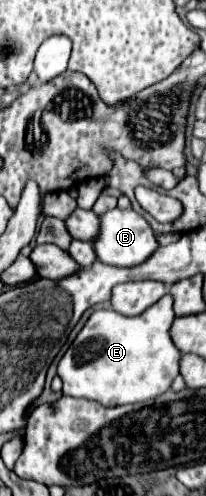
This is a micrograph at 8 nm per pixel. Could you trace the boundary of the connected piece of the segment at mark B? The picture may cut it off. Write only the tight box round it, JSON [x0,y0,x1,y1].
[94,209,158,267]

